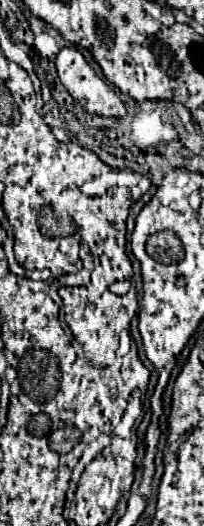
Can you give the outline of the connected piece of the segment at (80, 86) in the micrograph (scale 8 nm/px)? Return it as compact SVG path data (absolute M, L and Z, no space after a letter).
M61 48L55 60L57 74L67 92L89 112L99 116L125 116L115 90L87 64L77 48Z

